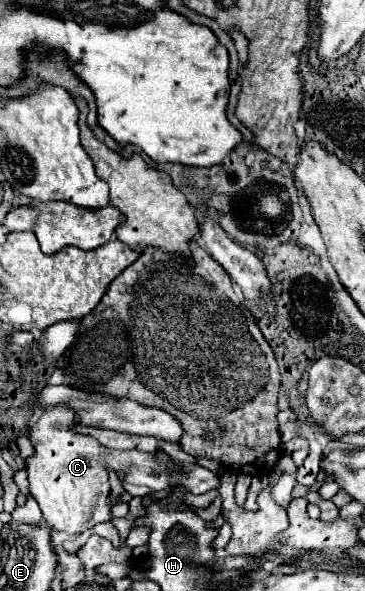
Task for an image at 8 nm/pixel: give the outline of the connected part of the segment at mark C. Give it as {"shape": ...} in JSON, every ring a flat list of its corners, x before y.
{"shape":[[68,404,56,406,40,406,38,412,32,412,28,436,34,446,34,454,26,458,30,494,36,498,46,524,60,532,84,532,98,522,108,522,113,515,109,496,111,493,108,474,110,470,124,474,124,482,140,484,152,488,156,492,166,490,170,484,178,482,186,486,192,494,206,494,208,490,216,490,220,484,220,476,202,468,188,466,176,462,186,470,186,476,170,476,166,464,156,462,154,454,140,450,112,450,102,446,96,438,82,434,76,430,80,426,78,414,68,408]]}

